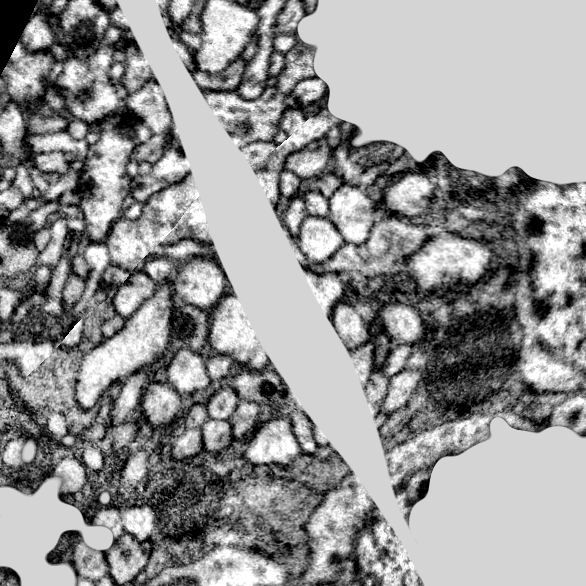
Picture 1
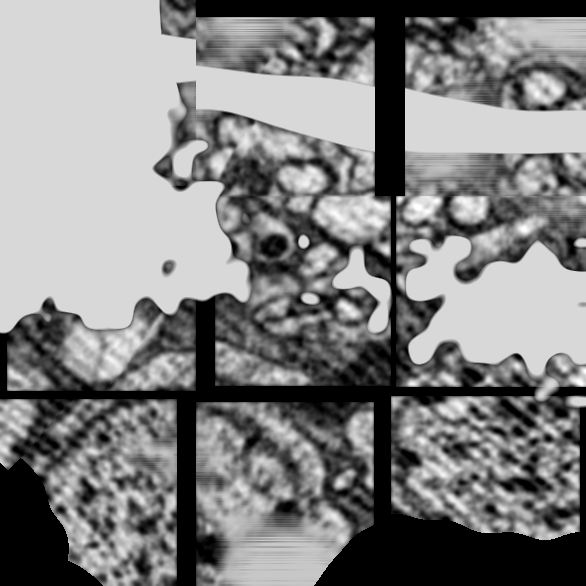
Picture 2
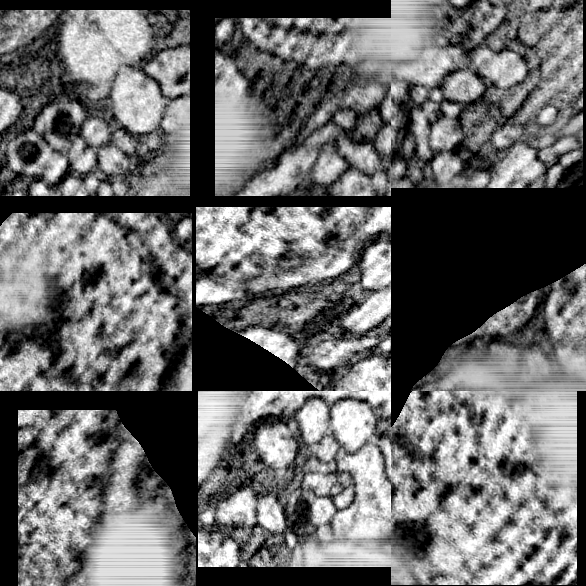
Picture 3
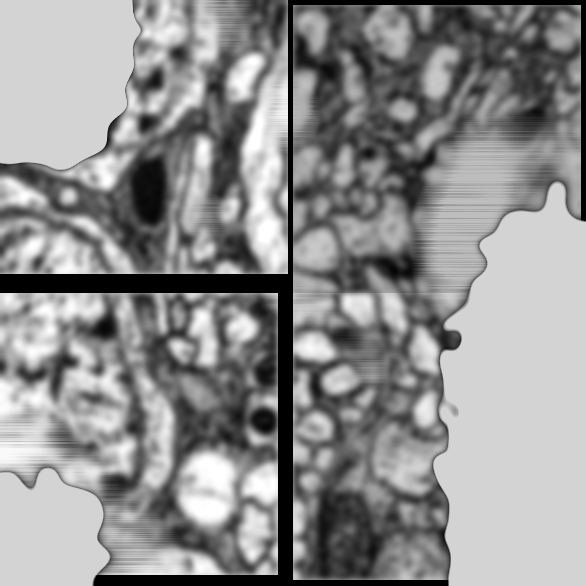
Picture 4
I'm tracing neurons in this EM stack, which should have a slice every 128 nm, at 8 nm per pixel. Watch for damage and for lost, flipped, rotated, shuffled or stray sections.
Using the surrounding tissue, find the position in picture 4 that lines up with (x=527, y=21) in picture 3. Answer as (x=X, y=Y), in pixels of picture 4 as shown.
(x=377, y=444)

